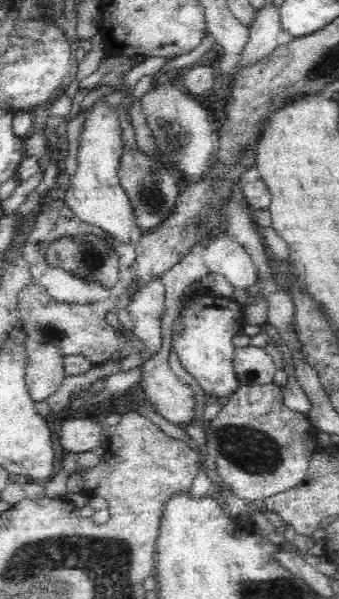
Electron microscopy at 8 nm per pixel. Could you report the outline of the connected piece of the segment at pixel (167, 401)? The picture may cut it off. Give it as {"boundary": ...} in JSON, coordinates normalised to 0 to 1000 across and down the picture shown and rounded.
{"boundary":[[[475,546],[478,559],[478,579],[454,589],[440,599],[431,599],[416,609],[416,634],[413,649],[422,649],[422,656],[431,659],[431,669],[440,669],[451,676],[460,688],[487,696],[499,706],[522,710],[525,706],[555,706],[569,699],[572,693],[572,661],[563,646],[528,629],[516,628],[516,623],[499,614],[499,591],[507,579],[507,559],[510,549],[504,549],[504,563],[481,556],[481,546]]]}

